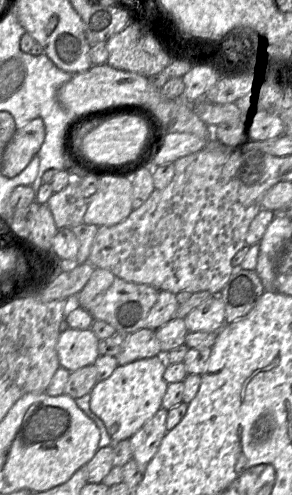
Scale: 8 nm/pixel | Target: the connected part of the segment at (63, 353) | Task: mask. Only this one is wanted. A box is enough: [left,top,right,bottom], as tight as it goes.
[56,328,99,373]

